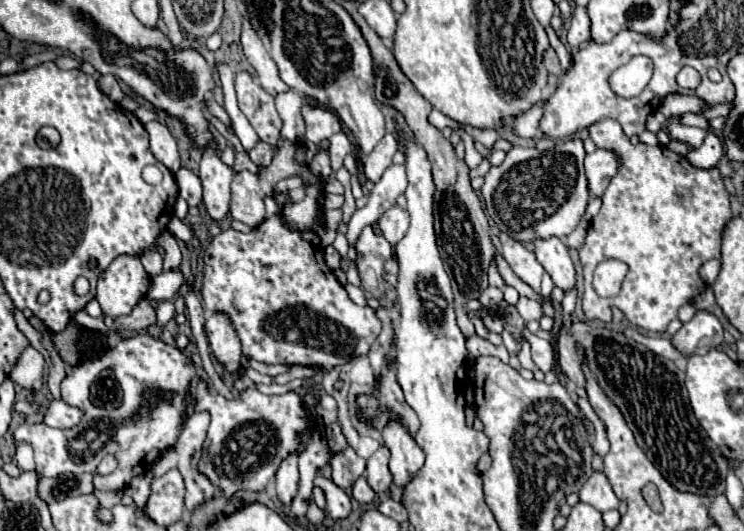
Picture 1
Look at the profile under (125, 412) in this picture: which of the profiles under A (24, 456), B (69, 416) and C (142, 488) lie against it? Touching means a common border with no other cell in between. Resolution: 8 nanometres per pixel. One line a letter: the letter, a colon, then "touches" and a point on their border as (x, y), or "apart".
A: touches (32, 450)
B: touches (70, 427)
C: touches (134, 477)

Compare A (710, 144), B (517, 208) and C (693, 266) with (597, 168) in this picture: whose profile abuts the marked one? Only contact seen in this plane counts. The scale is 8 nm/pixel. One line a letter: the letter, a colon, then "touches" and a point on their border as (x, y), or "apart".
A: apart
B: touches (586, 176)
C: touches (617, 170)

